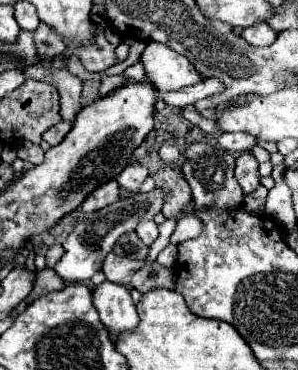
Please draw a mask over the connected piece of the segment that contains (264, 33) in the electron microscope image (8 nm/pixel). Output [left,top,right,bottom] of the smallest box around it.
[241,22,277,46]

